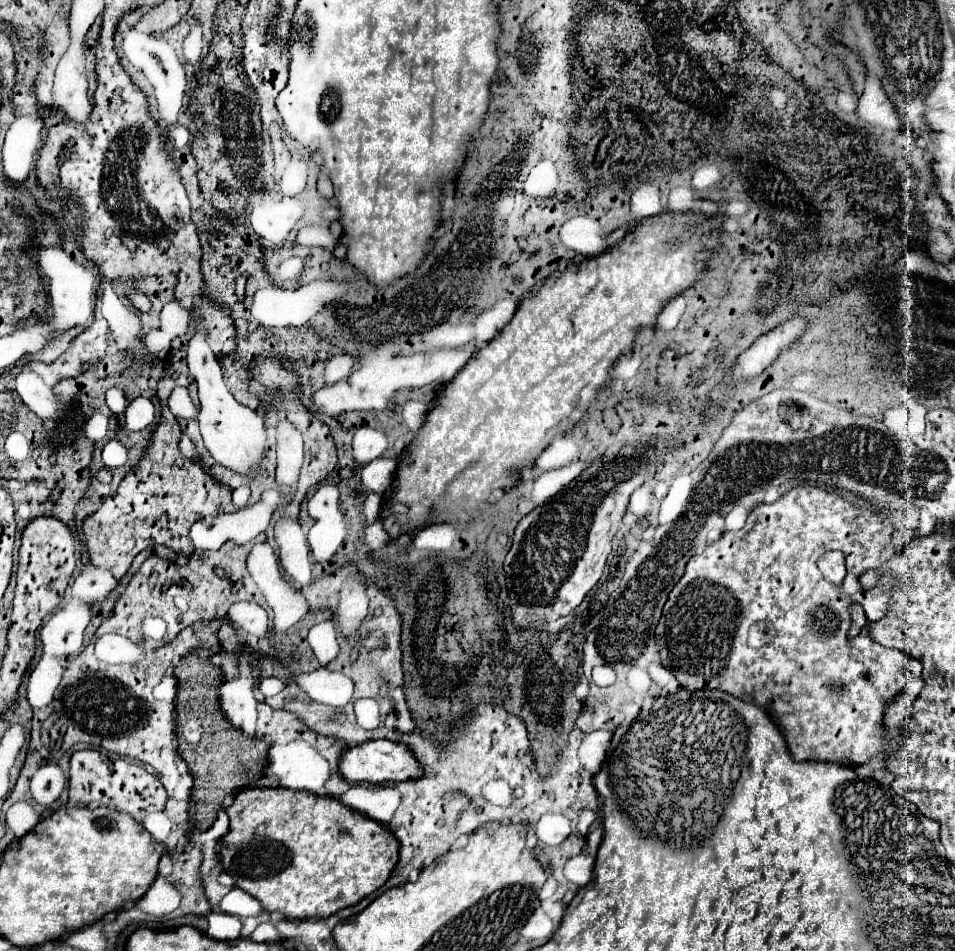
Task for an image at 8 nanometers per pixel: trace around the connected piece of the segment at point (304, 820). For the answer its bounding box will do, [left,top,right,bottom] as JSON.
[220,788,398,920]

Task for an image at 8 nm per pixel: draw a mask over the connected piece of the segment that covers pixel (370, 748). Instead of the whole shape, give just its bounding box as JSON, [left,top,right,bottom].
[338,740,422,784]

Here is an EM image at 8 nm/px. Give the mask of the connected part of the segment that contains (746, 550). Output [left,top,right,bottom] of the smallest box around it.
[656,484,914,766]

